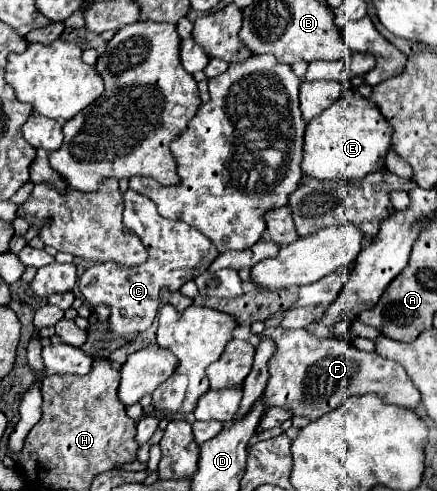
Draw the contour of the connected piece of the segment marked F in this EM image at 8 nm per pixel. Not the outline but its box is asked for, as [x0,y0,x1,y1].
[260,327,420,421]

